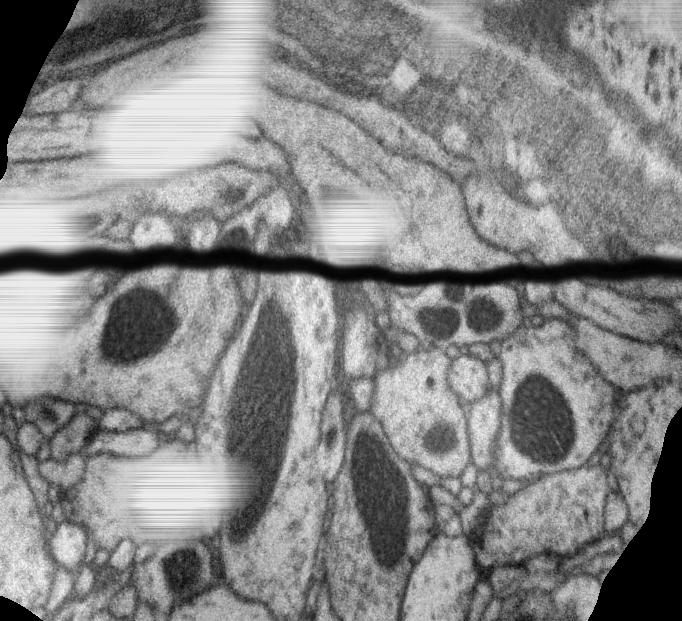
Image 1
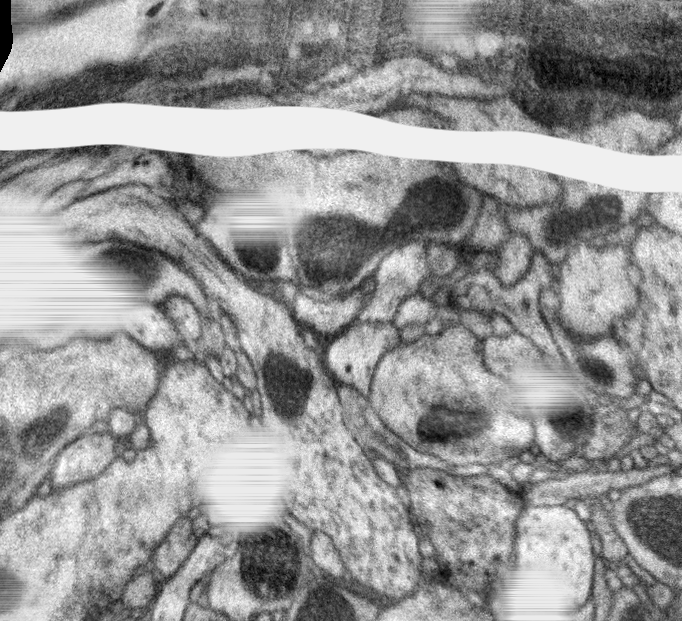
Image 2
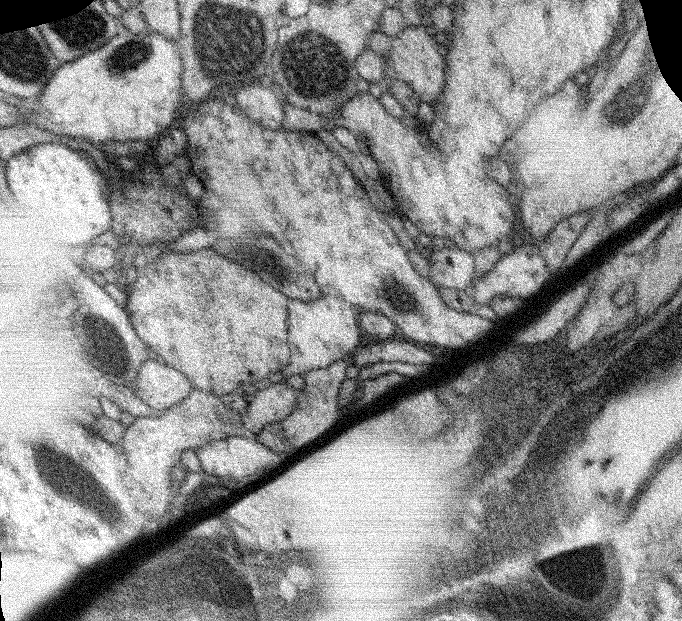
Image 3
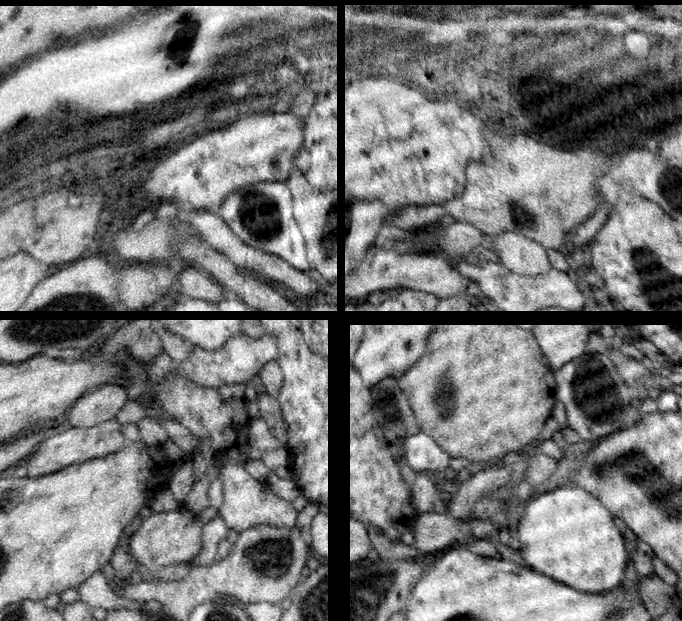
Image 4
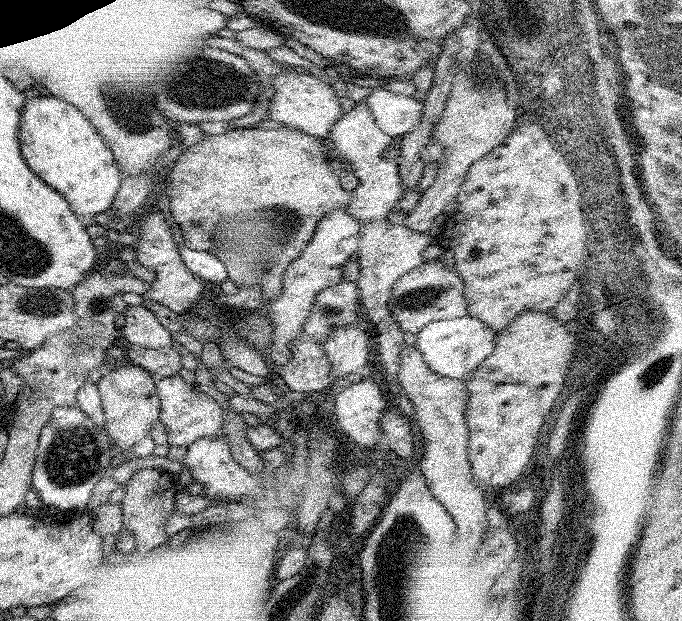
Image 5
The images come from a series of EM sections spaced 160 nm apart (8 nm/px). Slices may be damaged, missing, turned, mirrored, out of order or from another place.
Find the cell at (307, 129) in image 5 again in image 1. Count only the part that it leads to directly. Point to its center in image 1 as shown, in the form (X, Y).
(466, 377)

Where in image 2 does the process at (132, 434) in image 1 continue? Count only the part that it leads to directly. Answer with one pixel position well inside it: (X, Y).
(218, 545)

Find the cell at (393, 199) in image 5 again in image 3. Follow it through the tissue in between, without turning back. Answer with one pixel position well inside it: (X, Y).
(151, 446)

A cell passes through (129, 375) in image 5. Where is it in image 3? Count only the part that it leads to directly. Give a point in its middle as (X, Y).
(314, 62)

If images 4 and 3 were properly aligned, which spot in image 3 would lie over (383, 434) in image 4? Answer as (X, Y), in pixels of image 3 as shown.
(279, 243)

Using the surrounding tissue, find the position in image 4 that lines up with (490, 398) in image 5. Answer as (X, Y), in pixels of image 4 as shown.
(214, 196)

